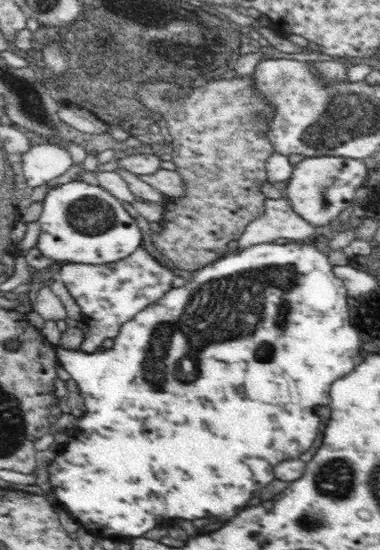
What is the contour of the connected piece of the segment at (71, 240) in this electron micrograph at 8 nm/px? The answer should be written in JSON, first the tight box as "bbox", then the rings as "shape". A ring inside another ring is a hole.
{"bbox":[36,179,142,264],"shape":[[[73,179],[50,188],[43,199],[43,210],[37,221],[40,223],[40,236],[36,247],[42,256],[52,260],[52,263],[112,264],[135,253],[142,243],[137,221],[124,209],[122,202],[99,185],[92,185],[82,180]]]}

